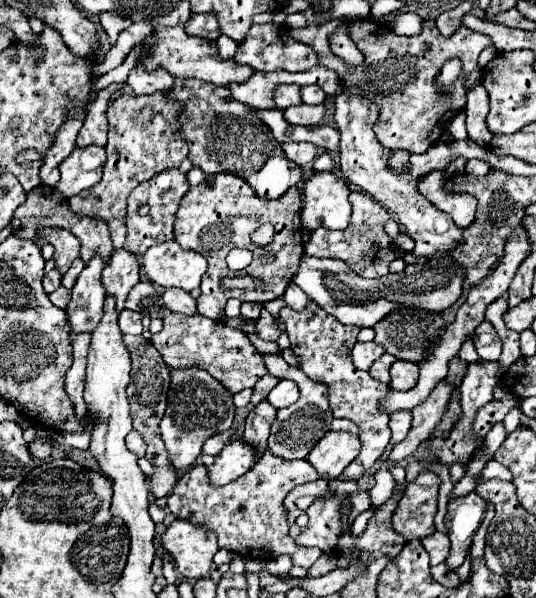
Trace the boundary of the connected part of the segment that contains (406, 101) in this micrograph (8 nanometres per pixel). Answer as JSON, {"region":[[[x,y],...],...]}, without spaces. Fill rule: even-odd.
{"region":[[[355,19],[349,23],[349,35],[355,41],[355,45],[363,51],[365,55],[365,65],[359,67],[359,71],[347,71],[343,59],[339,59],[337,55],[331,55],[329,51],[329,33],[339,25],[339,21],[329,21],[325,25],[309,25],[305,29],[289,29],[289,35],[309,47],[313,47],[313,51],[319,55],[319,63],[327,69],[333,69],[339,73],[339,79],[343,79],[343,75],[351,75],[351,79],[355,79],[355,83],[359,83],[359,87],[363,87],[365,95],[369,99],[375,99],[375,103],[379,103],[381,107],[381,115],[379,115],[379,123],[375,123],[375,135],[379,139],[381,145],[389,147],[389,149],[405,149],[409,153],[425,153],[431,145],[435,145],[443,131],[447,131],[449,121],[465,107],[465,87],[463,87],[463,79],[477,69],[477,59],[481,55],[483,49],[491,47],[491,39],[487,39],[487,35],[471,31],[467,27],[461,27],[453,37],[443,37],[435,25],[435,21],[423,21],[421,33],[415,37],[399,37],[395,35],[385,23],[379,21],[371,21],[371,19]],[[459,57],[463,61],[463,69],[461,69],[461,77],[449,87],[449,91],[439,91],[435,77],[441,71],[443,63]]]}

